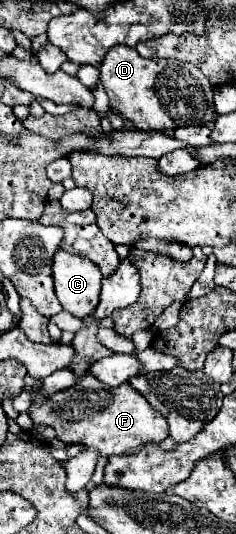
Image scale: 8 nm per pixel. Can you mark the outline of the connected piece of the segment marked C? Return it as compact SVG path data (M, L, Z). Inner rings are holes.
M59 251L53 261L53 279L55 293L65 311L77 319L93 315L99 305L101 279L99 267L93 261L75 257L67 251Z

